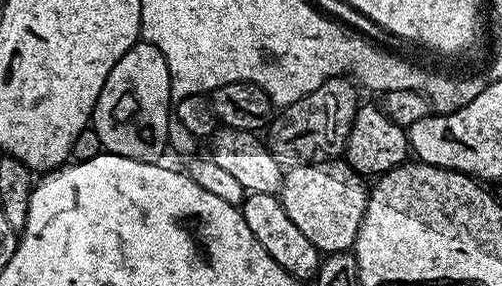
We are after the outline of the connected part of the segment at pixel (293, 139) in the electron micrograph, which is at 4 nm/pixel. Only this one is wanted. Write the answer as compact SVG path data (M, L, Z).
M330 77L318 89L303 95L303 99L284 106L267 126L268 147L281 166L307 165L312 160L340 158L345 151L353 116L359 108L356 91L350 78Z

